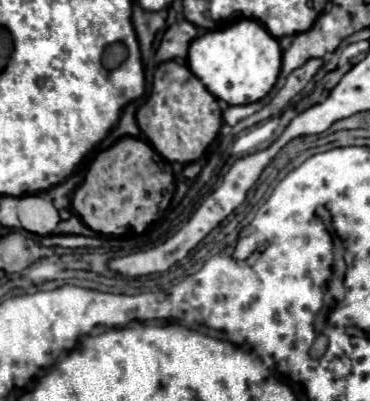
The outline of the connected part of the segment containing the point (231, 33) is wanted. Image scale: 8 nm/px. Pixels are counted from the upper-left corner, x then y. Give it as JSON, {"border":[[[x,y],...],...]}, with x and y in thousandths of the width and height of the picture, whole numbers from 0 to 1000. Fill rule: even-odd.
{"border":[[[657,45],[614,70],[570,75],[522,100],[511,115],[505,160],[592,249],[608,249],[614,259],[678,259],[722,239],[749,204],[759,170],[759,115],[695,50]]]}

